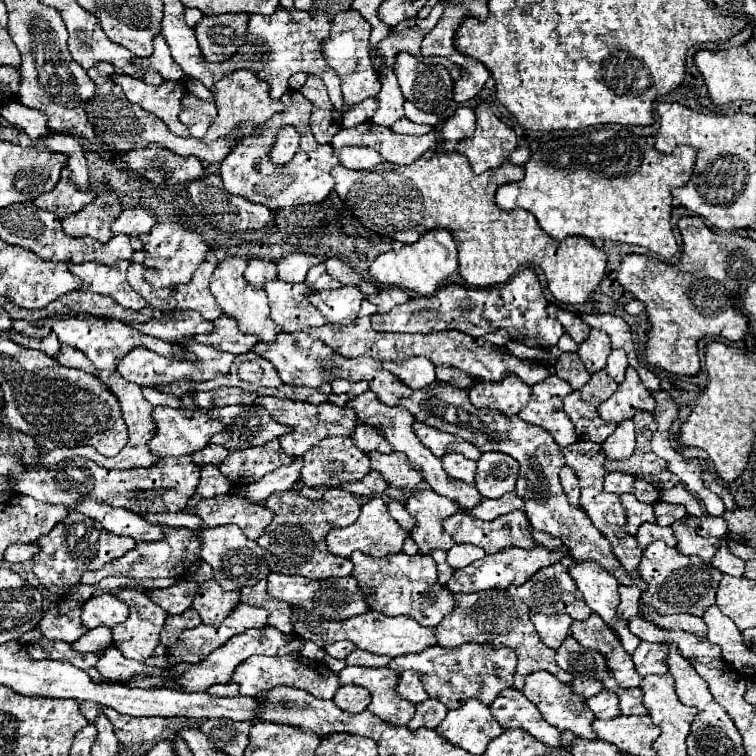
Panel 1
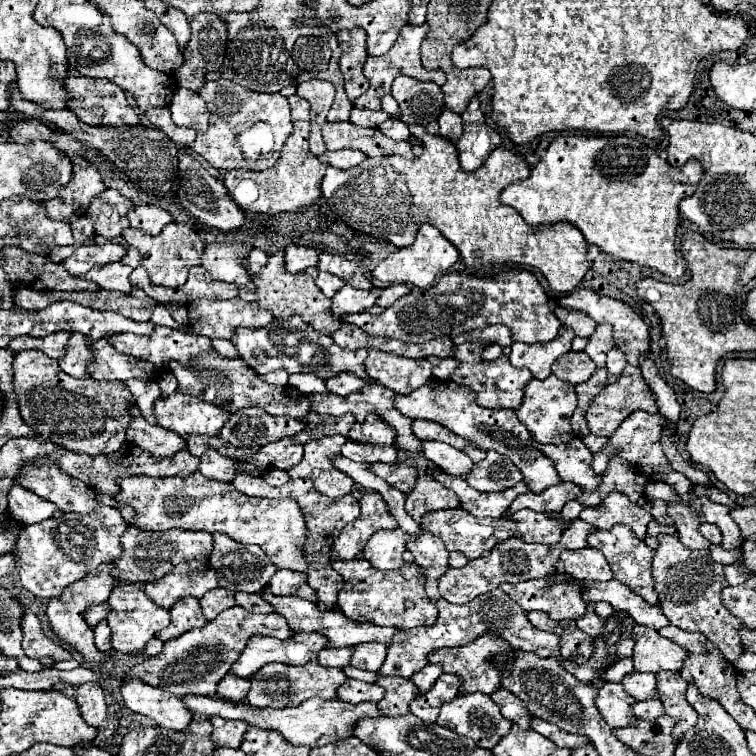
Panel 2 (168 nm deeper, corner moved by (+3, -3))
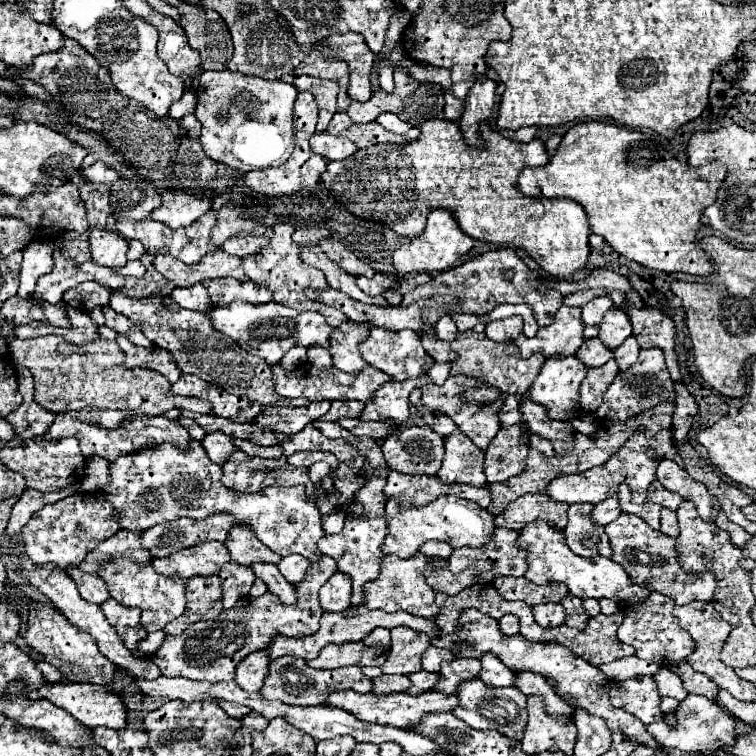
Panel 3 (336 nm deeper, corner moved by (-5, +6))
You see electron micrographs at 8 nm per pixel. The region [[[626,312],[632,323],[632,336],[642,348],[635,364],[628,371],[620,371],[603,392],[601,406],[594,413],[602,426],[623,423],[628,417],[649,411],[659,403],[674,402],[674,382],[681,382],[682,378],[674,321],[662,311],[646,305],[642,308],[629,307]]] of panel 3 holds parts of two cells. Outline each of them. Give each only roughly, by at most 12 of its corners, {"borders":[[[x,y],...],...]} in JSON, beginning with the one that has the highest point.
{"borders":[[[646,305],[629,307],[640,347],[663,351],[672,382],[681,382],[674,321]],[[641,348],[594,415],[616,425],[674,402],[663,351]]]}

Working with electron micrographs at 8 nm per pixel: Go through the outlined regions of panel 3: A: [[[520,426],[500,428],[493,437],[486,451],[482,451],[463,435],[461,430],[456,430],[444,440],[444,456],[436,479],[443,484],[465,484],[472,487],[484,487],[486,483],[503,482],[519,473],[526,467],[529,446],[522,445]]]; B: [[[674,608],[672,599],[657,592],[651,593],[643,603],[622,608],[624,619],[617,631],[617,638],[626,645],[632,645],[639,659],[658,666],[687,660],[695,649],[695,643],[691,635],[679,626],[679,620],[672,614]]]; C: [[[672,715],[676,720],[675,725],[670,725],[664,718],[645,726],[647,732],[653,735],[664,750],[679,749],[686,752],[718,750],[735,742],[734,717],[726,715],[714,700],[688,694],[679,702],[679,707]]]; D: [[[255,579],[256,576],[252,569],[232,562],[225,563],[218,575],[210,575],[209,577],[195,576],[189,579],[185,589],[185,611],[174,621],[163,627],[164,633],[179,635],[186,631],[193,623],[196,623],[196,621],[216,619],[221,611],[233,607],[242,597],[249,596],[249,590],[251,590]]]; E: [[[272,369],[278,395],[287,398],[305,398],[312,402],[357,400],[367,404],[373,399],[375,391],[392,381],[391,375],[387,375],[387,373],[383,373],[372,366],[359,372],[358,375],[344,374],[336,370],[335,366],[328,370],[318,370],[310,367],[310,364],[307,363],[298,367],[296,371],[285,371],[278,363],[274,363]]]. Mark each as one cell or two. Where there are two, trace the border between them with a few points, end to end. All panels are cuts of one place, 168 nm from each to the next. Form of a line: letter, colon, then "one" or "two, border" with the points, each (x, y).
A: two, border (485, 451), (482, 469), (488, 481)
B: one
C: one
D: two, border (218, 575), (221, 593), (223, 610)
E: one

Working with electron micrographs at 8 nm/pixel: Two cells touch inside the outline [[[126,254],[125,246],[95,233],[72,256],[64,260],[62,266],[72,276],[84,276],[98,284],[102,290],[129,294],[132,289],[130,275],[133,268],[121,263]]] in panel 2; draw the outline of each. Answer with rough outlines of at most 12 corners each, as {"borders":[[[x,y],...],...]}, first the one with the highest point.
{"borders":[[[95,233],[64,260],[72,276],[120,262],[125,246]],[[120,262],[92,268],[83,276],[102,290],[129,294],[131,266]]]}

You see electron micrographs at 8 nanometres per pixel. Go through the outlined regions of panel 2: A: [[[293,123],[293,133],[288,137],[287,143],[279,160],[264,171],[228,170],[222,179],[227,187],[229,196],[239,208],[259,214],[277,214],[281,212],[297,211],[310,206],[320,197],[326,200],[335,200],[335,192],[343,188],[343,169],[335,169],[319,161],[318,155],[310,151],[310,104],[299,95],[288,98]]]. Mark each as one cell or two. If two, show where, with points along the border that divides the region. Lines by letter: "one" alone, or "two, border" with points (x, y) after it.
A: two, border (328, 166), (320, 182), (320, 194), (322, 196)

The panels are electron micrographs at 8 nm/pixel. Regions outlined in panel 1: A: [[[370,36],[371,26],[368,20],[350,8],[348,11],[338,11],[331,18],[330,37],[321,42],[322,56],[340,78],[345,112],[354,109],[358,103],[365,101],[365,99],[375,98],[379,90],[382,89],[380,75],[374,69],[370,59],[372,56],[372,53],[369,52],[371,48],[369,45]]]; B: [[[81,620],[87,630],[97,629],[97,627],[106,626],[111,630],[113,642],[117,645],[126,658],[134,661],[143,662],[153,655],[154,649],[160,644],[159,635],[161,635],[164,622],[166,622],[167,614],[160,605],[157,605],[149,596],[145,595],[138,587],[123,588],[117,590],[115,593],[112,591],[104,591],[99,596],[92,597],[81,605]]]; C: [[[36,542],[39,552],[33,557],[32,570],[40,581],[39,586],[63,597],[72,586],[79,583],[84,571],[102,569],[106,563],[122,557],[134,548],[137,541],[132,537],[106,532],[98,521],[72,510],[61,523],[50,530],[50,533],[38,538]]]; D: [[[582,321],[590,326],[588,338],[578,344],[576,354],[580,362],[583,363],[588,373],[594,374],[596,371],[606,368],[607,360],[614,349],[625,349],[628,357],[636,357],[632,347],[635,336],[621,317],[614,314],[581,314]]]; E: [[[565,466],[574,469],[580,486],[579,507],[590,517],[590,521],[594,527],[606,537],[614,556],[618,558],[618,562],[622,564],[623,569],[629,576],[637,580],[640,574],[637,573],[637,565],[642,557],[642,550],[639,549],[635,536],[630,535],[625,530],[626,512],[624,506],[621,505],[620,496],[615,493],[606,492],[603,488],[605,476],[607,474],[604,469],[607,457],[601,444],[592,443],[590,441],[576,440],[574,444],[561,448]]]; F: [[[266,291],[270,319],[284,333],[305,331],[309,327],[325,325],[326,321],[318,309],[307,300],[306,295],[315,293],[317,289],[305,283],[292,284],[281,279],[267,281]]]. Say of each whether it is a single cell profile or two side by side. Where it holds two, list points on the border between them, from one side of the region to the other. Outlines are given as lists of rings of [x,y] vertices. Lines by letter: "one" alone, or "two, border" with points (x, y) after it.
A: one
B: two, border (115, 593), (125, 603), (128, 612), (126, 618), (112, 630)
C: one
D: two, border (591, 329), (597, 328), (605, 332), (612, 349)
E: one
F: one

